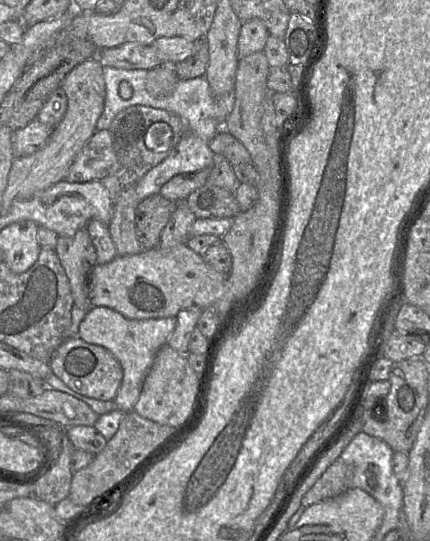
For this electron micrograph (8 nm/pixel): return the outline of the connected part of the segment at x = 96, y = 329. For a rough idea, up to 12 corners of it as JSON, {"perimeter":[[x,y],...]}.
{"perimeter":[[91,307],[78,337],[123,369],[114,399],[130,412],[176,316],[129,319]]}

